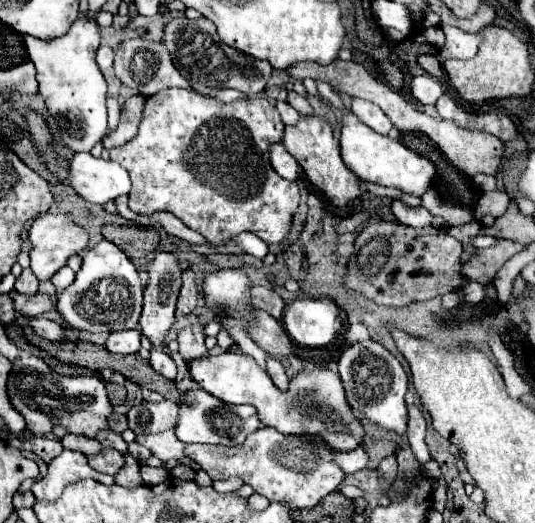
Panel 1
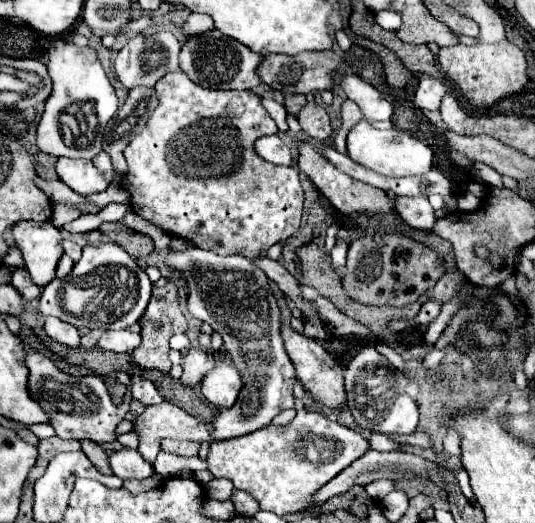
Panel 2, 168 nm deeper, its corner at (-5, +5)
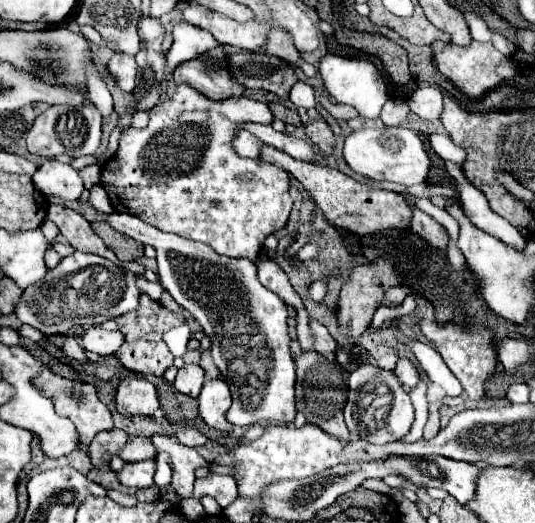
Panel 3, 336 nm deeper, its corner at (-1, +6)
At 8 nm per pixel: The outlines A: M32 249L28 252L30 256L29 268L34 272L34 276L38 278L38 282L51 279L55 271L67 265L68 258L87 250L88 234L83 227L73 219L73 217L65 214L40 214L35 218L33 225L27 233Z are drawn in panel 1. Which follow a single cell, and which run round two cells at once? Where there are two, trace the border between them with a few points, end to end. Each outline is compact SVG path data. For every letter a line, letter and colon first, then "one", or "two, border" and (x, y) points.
A: one

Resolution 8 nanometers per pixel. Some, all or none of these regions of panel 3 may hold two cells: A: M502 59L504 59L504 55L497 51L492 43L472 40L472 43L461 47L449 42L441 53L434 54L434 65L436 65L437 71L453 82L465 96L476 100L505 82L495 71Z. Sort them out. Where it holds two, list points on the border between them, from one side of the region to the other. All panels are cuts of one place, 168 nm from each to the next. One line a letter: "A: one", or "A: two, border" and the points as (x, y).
A: one

